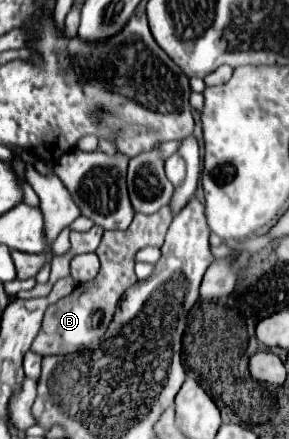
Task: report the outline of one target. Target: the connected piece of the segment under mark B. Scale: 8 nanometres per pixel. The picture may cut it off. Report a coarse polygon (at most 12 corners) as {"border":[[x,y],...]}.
{"border":[[172,214],[104,232],[98,276],[46,310],[30,350],[68,354],[104,336],[136,282],[134,254],[160,248]]}

